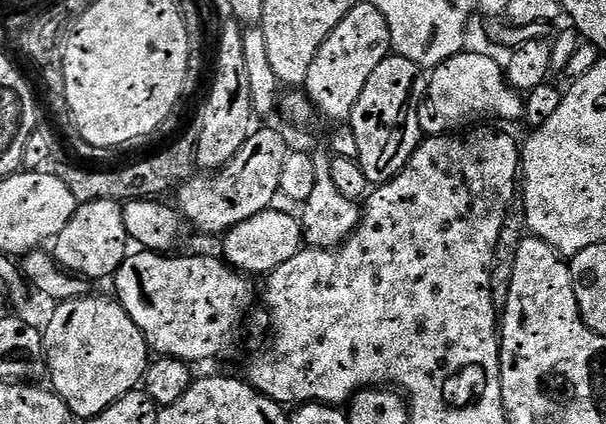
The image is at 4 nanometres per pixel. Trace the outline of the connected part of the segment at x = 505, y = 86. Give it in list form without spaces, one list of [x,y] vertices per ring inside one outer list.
[[[471,50],[454,55],[430,72],[427,84],[429,107],[431,103],[432,109],[441,118],[452,119],[455,123],[471,118],[475,118],[475,121],[493,121],[493,118],[522,120],[525,115],[525,99],[508,82],[504,64]]]

